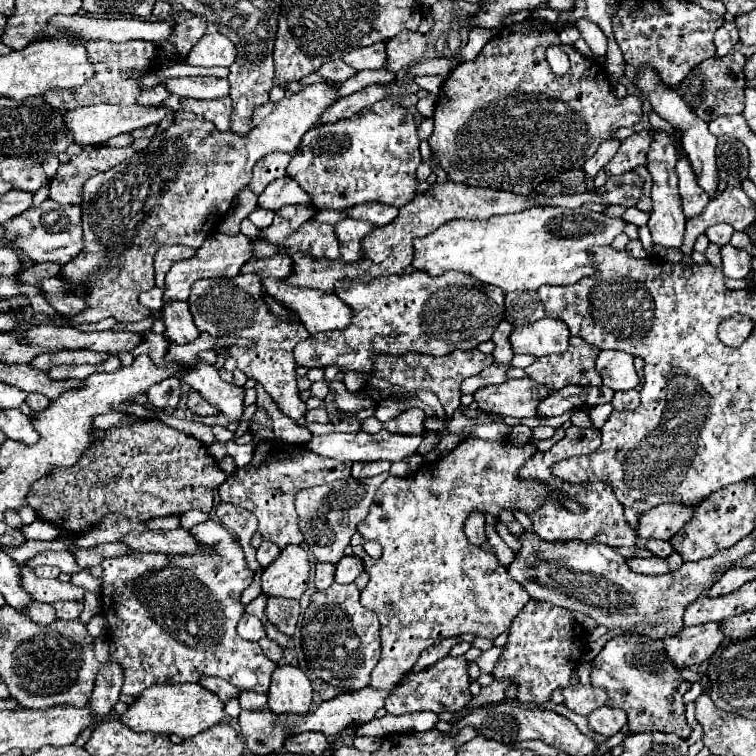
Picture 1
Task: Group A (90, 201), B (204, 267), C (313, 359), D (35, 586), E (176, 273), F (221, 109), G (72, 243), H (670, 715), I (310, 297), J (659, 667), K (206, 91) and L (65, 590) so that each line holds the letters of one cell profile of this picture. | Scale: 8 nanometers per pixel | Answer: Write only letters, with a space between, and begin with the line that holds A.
A
B E
C
D L
F
G
H J
I
K

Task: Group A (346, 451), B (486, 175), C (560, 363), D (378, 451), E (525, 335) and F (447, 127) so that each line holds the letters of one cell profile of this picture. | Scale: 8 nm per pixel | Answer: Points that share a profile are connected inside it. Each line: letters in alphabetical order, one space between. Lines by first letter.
A D
B F
C
E

